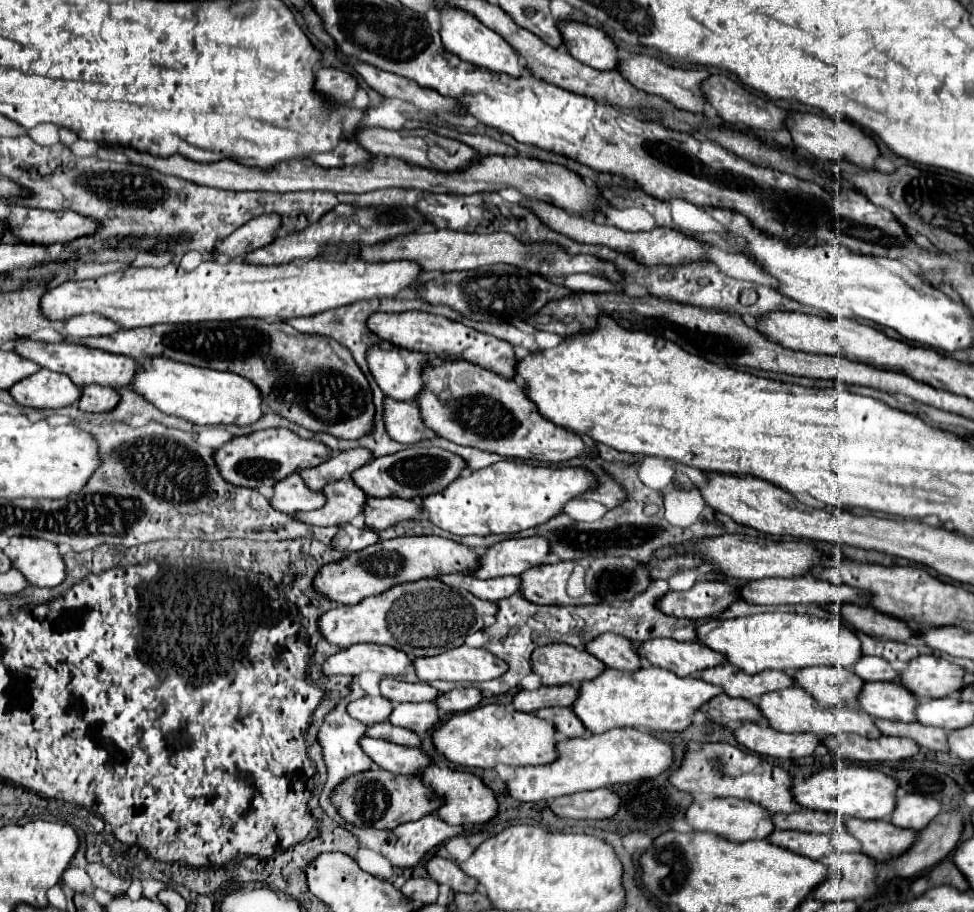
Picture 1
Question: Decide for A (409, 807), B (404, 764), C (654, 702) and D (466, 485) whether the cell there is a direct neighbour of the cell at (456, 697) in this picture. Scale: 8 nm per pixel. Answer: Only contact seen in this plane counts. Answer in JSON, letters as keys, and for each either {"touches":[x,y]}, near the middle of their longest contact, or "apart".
{"A":"apart","B":"apart","C":"apart","D":"apart"}

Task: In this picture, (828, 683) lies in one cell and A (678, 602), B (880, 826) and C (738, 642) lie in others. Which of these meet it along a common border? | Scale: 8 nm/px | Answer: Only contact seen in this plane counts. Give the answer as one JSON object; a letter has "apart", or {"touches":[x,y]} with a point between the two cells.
{"A":"apart","B":"apart","C":{"touches":[822,665]}}

